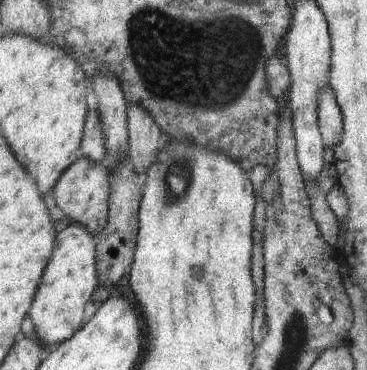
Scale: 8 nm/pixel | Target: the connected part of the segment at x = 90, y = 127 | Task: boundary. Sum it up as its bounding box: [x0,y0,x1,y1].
[81,111,106,165]

